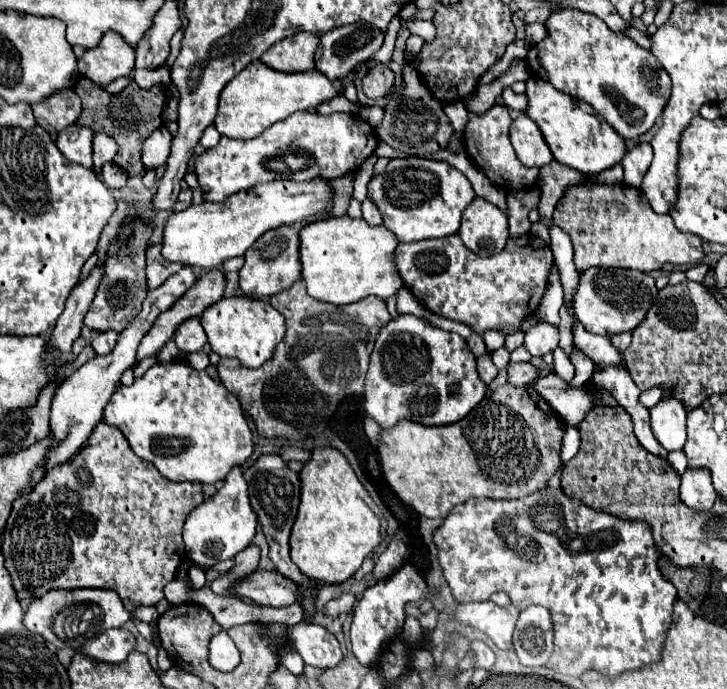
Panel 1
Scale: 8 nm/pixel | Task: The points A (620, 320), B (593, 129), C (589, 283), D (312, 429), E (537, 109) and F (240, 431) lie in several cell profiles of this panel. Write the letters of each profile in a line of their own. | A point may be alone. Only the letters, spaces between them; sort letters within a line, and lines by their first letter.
A C
B E
D
F

